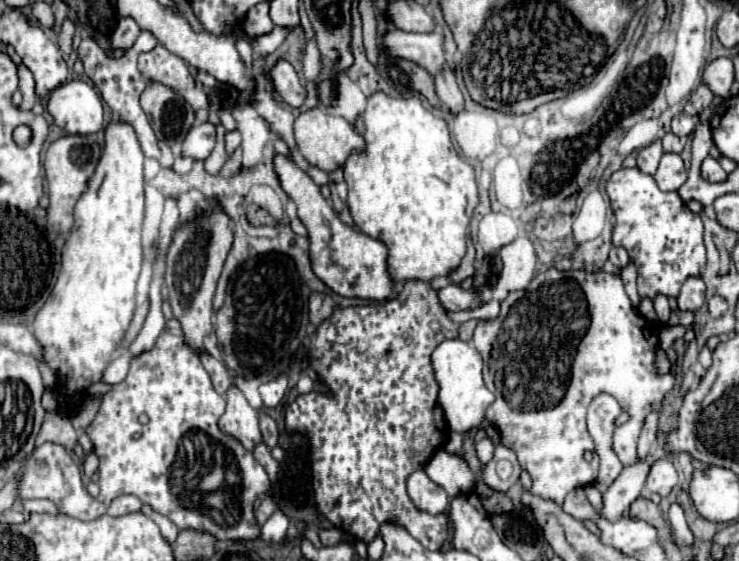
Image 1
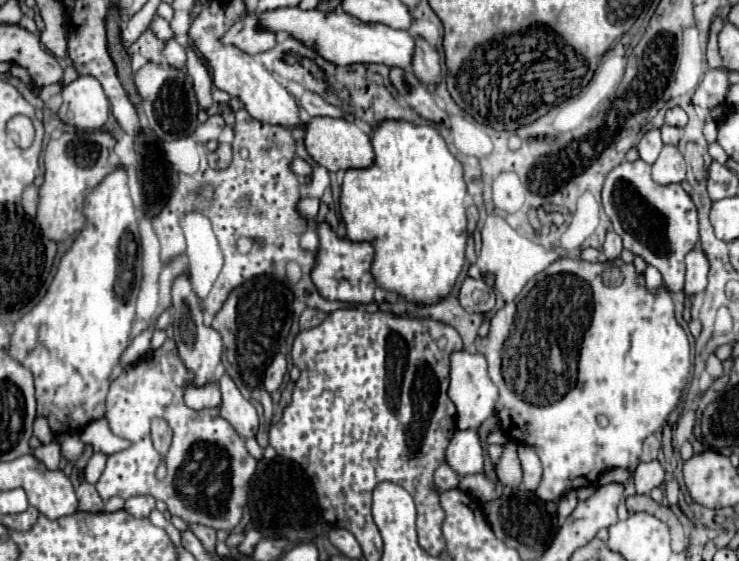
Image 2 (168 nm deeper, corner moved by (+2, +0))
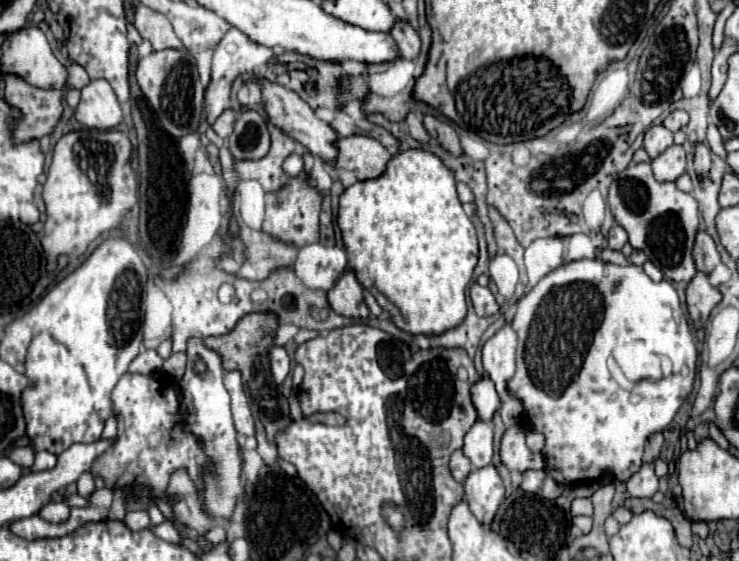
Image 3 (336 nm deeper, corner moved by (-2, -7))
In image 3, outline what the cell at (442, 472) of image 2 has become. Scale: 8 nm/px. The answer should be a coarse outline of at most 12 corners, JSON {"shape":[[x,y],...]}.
{"shape":[[462,450],[450,458],[450,472],[454,480],[462,482],[472,472]]}

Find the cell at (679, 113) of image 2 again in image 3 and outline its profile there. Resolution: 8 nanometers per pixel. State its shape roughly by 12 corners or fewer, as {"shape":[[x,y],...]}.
{"shape":[[674,110],[664,126],[676,132],[688,124],[684,110]]}

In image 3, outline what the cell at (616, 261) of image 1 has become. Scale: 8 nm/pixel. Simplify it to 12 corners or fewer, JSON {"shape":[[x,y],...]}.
{"shape":[[618,224],[610,228],[608,248],[622,250],[628,242],[624,228]]}

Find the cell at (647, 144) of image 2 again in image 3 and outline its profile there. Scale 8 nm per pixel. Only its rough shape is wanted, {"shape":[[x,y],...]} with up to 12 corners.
{"shape":[[652,126],[644,136],[644,150],[654,160],[670,148],[672,132]]}

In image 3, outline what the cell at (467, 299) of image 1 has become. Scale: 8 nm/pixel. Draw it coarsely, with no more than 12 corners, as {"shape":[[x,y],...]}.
{"shape":[[470,286],[470,300],[478,316],[500,312],[492,292]]}

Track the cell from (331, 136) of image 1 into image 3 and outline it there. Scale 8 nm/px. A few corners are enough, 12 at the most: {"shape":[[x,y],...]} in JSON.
{"shape":[[368,136],[336,140],[336,166],[378,178],[392,158]]}

